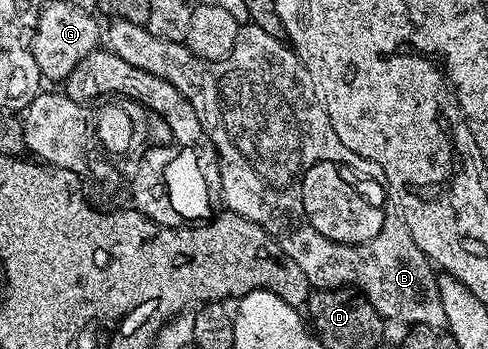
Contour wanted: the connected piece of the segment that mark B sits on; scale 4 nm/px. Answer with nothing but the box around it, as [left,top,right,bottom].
[104,19,446,327]

